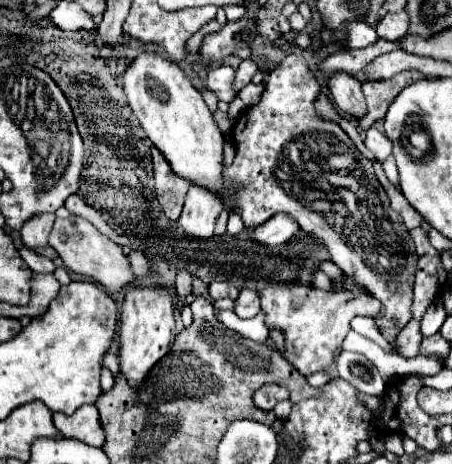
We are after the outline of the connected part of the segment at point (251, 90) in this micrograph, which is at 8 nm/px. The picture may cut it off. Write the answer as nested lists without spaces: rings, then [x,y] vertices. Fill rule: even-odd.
[[[248,84],[248,86],[240,92],[240,98],[242,98],[242,102],[250,108],[250,106],[254,106],[254,104],[260,100],[262,90],[264,90],[262,84],[260,84],[260,86],[256,86],[256,84]]]

